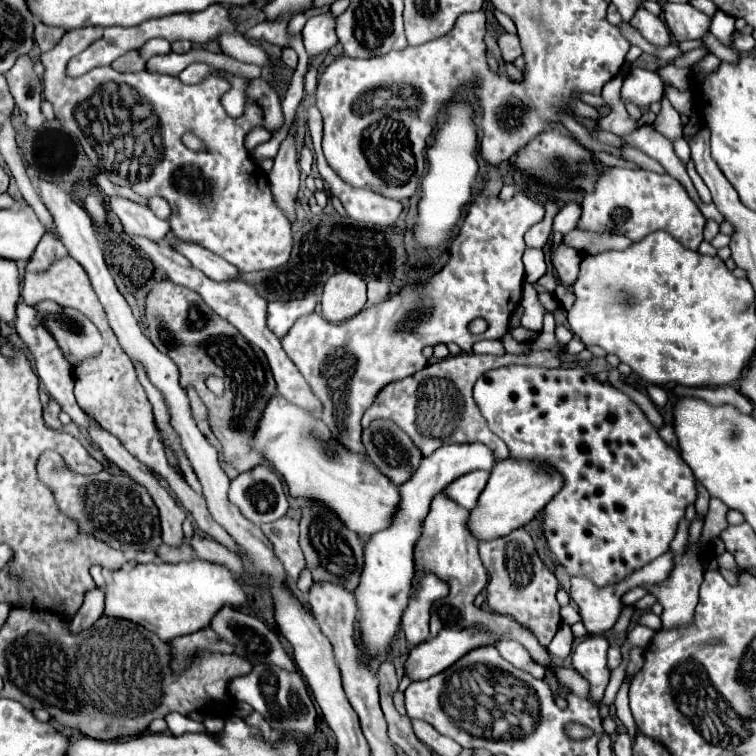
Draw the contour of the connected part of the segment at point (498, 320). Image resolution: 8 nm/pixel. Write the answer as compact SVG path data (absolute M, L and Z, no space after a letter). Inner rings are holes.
M517 194L509 202L503 202L499 198L477 196L475 202L469 206L467 218L463 220L459 240L453 240L451 244L449 262L439 274L431 276L427 284L407 286L399 294L393 294L387 300L365 308L363 312L341 324L331 324L317 312L301 316L293 324L293 328L281 340L283 350L287 352L287 356L291 356L299 372L307 376L307 382L311 384L311 388L315 388L319 400L323 400L321 420L331 428L331 436L339 436L339 440L343 440L343 444L347 444L347 448L355 452L365 452L361 444L363 412L371 406L377 392L385 384L395 382L399 378L407 378L425 366L425 356L423 356L425 346L455 342L463 352L471 352L471 346L477 340L487 340L487 338L499 340L507 332L509 316L521 300L521 286L525 276L521 262L521 256L525 252L523 236L533 224L541 222L543 216L545 216L545 206L525 194ZM475 318L483 318L487 322L487 330L483 334L469 332L469 322Z

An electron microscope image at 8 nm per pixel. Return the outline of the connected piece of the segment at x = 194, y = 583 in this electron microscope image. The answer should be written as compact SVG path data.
M193 558L189 562L177 562L177 564L137 564L129 570L115 570L111 572L107 586L105 586L105 614L107 616L119 616L137 624L143 624L145 628L151 628L161 640L173 640L179 636L187 636L193 632L199 632L207 628L213 620L213 616L223 608L243 608L247 604L249 596L245 592L245 586L241 580L225 566L211 564L199 558Z

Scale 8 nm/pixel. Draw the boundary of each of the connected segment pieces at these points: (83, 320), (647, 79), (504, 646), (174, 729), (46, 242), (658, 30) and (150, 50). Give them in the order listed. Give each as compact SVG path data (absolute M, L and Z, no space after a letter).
M43 302L35 306L39 322L55 334L63 354L67 360L83 360L83 356L95 356L99 348L103 348L103 338L99 330L87 316L75 312L73 308L59 308L57 304Z
M631 66L625 68L623 86L621 86L623 104L649 108L653 102L659 102L661 96L663 96L663 82L655 72Z
M501 640L501 642L495 644L495 648L497 648L499 654L501 654L507 662L511 662L515 668L525 670L525 672L533 674L535 678L543 678L543 676L545 676L545 668L543 668L541 664L537 664L537 662L529 656L529 652L527 652L519 642L515 642L515 640Z
M177 712L167 714L165 716L165 722L167 722L167 728L171 730L173 736L181 736L181 734L187 734L187 732L207 732L201 722L193 722L187 716L177 714Z
M43 236L43 240L39 242L39 248L35 250L35 256L27 262L25 272L45 272L55 260L65 256L67 256L67 250L57 236Z
M639 8L635 12L635 16L631 18L631 26L637 28L655 46L667 46L669 40L671 40L669 32L667 32L667 26L663 24L663 20L659 16L655 16L655 14L649 14L643 8Z
M153 38L145 46L141 46L141 56L145 60L149 60L151 56L157 56L157 54L167 54L167 52L171 52L171 44L163 38Z

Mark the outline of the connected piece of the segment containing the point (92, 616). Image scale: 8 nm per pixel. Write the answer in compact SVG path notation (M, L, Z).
M93 588L85 594L83 606L77 610L77 614L71 620L71 630L81 632L83 628L89 628L99 616L103 614L103 590Z

